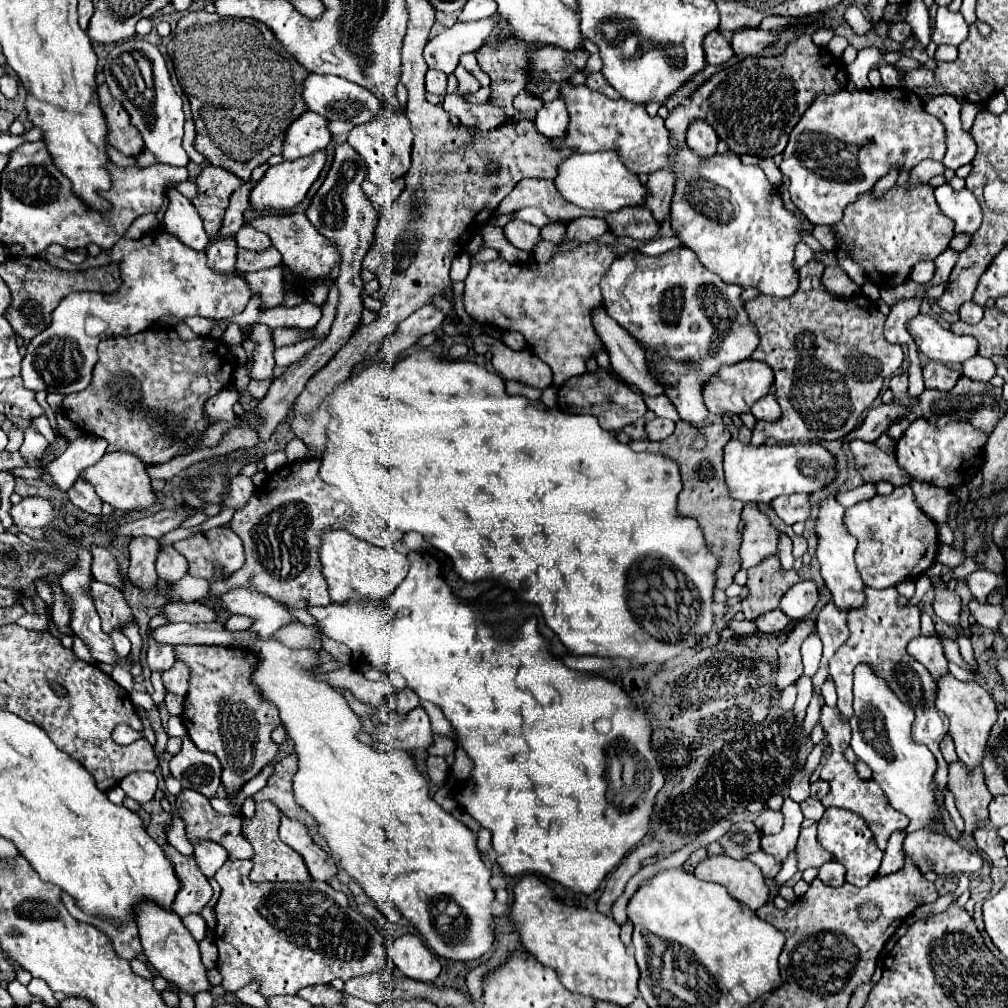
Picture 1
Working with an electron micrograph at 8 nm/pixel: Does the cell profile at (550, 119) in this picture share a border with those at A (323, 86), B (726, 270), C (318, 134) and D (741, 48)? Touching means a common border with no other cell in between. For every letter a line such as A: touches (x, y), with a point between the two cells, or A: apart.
A: apart
B: touches (568, 120)
C: apart
D: apart

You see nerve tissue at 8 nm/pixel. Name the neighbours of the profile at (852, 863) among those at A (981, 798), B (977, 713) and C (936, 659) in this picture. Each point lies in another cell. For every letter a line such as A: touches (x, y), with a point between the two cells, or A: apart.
A: apart
B: apart
C: apart

